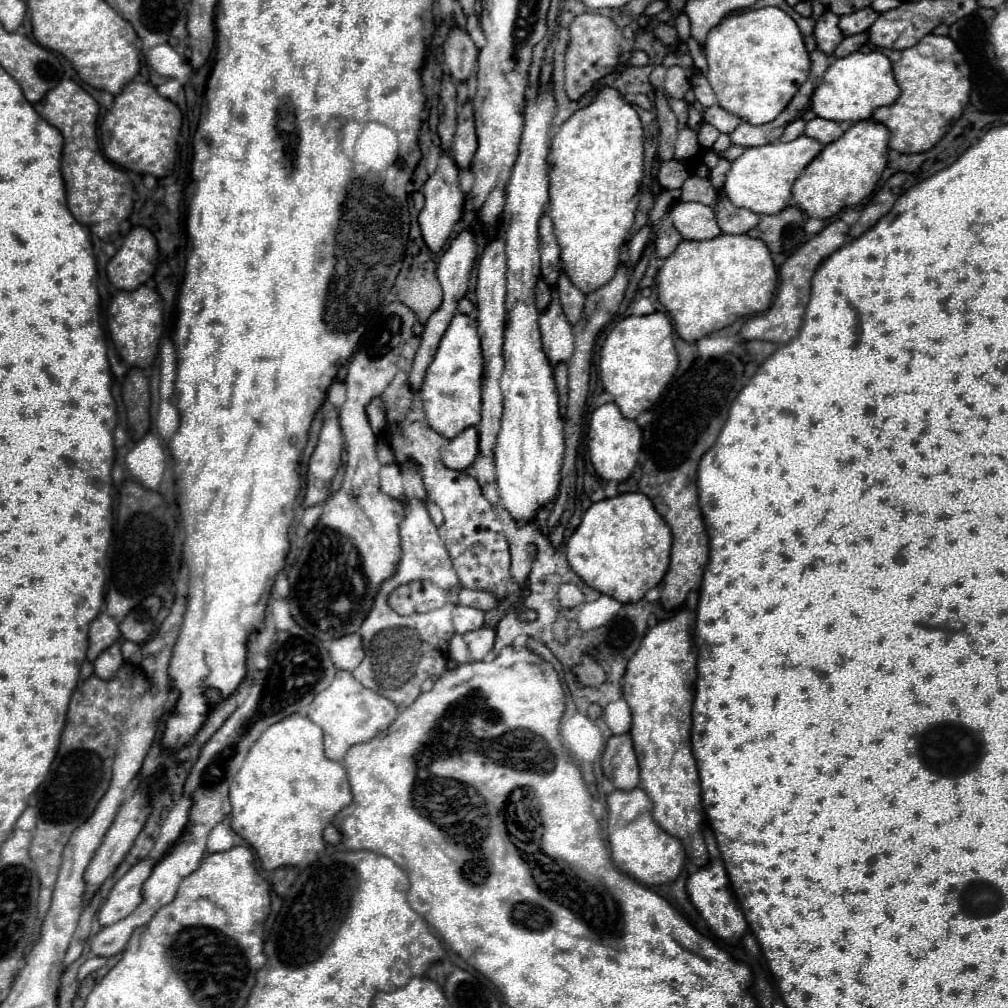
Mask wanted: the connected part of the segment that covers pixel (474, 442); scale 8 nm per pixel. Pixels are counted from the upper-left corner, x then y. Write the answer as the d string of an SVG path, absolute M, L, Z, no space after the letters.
M474 426L466 428L456 438L446 440L440 450L442 462L452 470L466 470L476 460L478 454L480 454L478 430Z

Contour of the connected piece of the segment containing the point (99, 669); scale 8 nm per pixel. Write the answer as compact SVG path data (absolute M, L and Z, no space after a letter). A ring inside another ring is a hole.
M112 644L108 650L104 650L96 658L96 662L94 662L94 674L98 678L110 680L116 674L116 670L122 666L122 662L124 662L124 658L120 654L120 646L118 644Z

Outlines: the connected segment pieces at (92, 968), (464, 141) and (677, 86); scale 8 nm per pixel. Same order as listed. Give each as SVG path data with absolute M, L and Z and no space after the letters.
M88 958L82 966L80 966L80 970L78 970L78 982L82 982L88 974L92 974L92 972L96 972L98 968L102 968L107 963L106 958Z
M468 100L460 106L458 128L452 142L452 158L458 164L458 168L468 168L476 150L478 150L478 138L474 128L474 108L472 102Z
M680 66L668 68L666 82L664 82L664 90L672 98L684 98L684 94L688 92L688 88L690 88L690 84L688 84L688 78L686 78L686 70L680 68Z

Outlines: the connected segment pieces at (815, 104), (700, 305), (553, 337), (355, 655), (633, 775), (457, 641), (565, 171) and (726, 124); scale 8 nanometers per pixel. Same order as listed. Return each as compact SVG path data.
M856 52L848 58L838 58L826 70L822 84L812 96L812 110L824 120L860 122L868 120L880 106L890 106L898 100L900 88L892 76L892 64L882 52Z
M720 234L712 240L682 240L672 256L664 260L656 276L660 304L670 314L678 336L686 342L714 334L738 318L766 312L778 283L770 250L758 238L746 234Z
M556 290L552 294L548 310L540 314L540 334L542 334L542 350L552 366L568 362L572 358L574 354L572 326L564 318Z
M346 634L338 640L332 640L328 644L328 652L336 668L352 672L364 658L364 648L362 648L362 638L360 634Z
M630 734L612 736L602 756L602 768L606 778L618 790L634 790L640 784L640 768Z
M454 634L452 636L452 642L450 642L450 658L456 660L456 662L468 662L470 656L468 656L468 646L466 642L462 640L460 634Z
M602 88L598 92L598 98L588 104L586 108L574 112L558 130L558 134L554 136L552 140L552 148L550 148L550 154L548 154L548 162L552 166L550 170L550 204L548 204L548 216L554 224L554 234L556 234L556 240L558 240L558 246L562 250L560 254L560 260L562 260L562 268L566 272L566 276L570 278L570 282L584 294L590 294L594 290L598 290L600 286L604 286L606 282L610 282L616 274L618 262L620 262L620 246L622 246L628 239L632 224L634 224L634 212L636 212L636 206L638 202L630 202L636 194L638 194L638 188L640 188L642 182L642 170L644 170L644 132L642 132L642 124L636 110L626 104L622 100L622 96L614 90L614 88Z
M718 104L710 106L704 110L704 122L712 124L714 128L718 128L722 134L730 134L742 120L726 110L722 110Z

